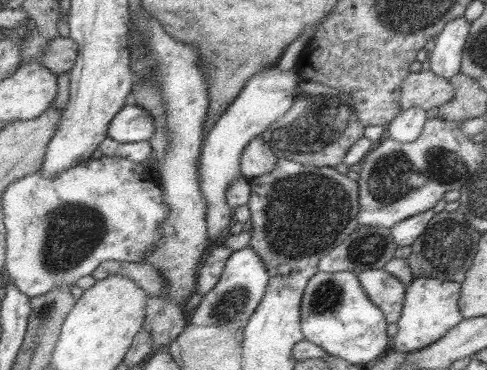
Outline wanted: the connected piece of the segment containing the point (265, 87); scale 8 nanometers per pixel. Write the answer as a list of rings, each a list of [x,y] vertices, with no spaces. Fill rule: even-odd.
[[[270,66],[250,75],[238,96],[209,129],[199,155],[199,187],[205,200],[207,236],[212,245],[221,241],[233,223],[233,211],[226,207],[225,188],[240,173],[239,158],[244,145],[262,134],[272,122],[276,122],[291,108],[295,101],[295,91],[301,81],[295,67],[281,71],[276,66]]]

